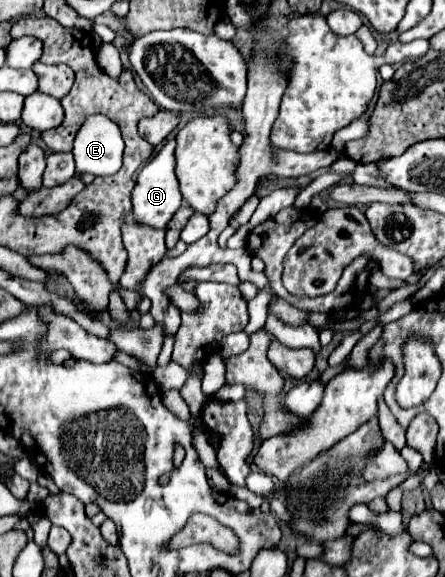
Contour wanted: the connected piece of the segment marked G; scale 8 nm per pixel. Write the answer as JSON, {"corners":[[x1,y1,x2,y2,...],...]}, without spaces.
{"corners":[[169,140,139,172,135,188,133,188,133,222,149,228,163,230,173,214,181,208,181,192,175,178,175,140]]}

